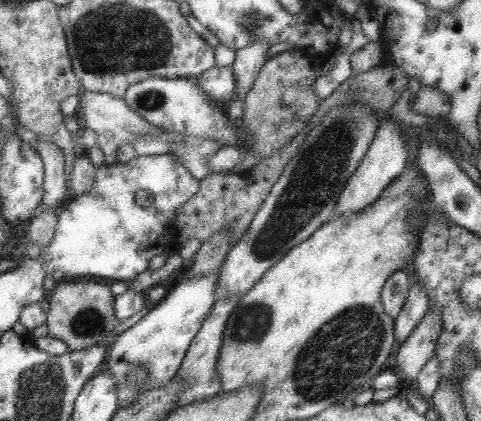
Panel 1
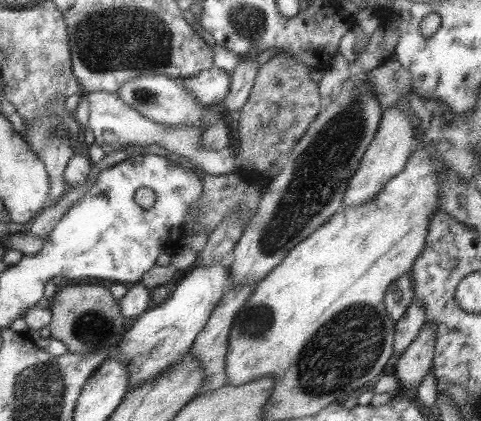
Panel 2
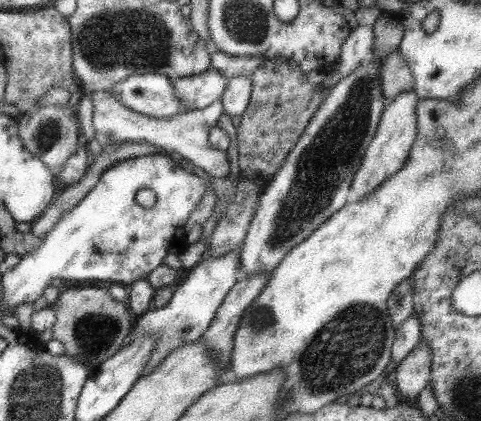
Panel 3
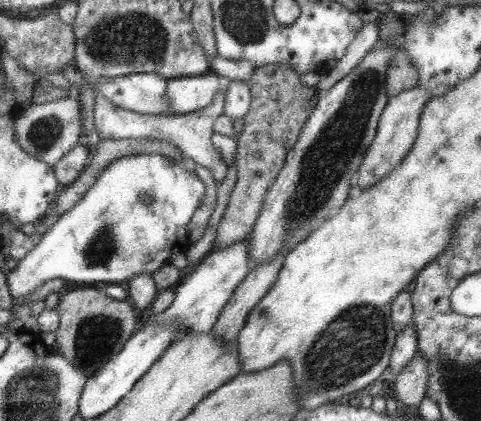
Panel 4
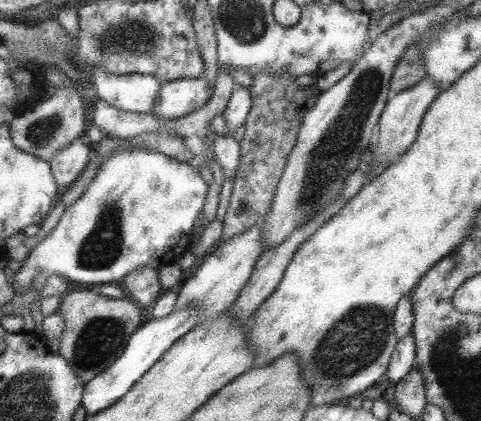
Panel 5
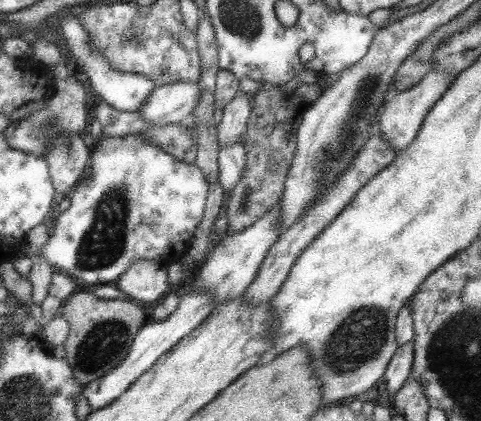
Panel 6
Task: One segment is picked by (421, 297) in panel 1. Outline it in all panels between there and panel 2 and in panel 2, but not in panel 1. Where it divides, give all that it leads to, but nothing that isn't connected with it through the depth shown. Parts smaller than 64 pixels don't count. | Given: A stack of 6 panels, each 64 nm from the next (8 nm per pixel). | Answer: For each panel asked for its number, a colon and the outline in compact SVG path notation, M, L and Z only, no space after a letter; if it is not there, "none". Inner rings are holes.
2: M413 296L411 306L405 310L405 314L395 322L395 340L393 340L393 354L403 354L403 350L419 336L421 328L425 324L425 312L421 302Z

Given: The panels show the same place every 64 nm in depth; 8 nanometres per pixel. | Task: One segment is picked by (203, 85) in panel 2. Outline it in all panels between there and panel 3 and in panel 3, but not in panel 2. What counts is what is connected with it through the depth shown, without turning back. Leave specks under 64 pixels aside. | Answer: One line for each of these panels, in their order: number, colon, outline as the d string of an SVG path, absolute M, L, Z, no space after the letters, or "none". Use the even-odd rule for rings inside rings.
3: M211 66L203 74L181 78L173 82L173 92L177 92L177 102L187 110L203 110L211 106L213 102L221 100L227 80L217 74L217 70Z

